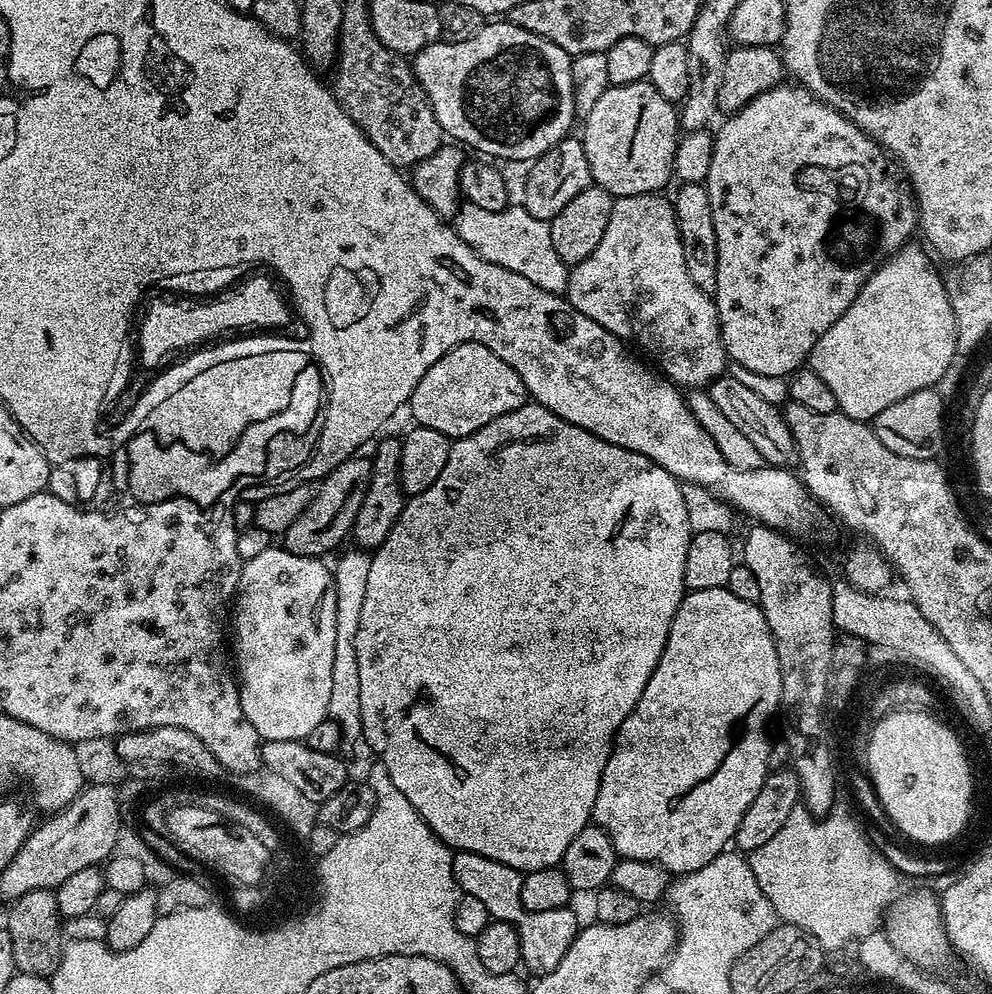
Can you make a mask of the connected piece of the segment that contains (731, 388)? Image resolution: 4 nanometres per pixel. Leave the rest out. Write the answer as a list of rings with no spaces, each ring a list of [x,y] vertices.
[[[725,374],[717,376],[707,389],[708,397],[726,414],[726,418],[733,426],[738,426],[746,438],[750,438],[750,443],[754,450],[758,450],[761,461],[768,466],[788,466],[793,463],[796,456],[796,443],[792,437],[792,432],[785,422],[781,409],[777,405],[766,402],[766,399],[759,397],[747,386],[735,381],[734,378]]]

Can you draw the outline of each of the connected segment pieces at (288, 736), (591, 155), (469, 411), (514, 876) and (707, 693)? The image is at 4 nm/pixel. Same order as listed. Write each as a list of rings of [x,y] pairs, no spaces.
[[[280,546],[268,548],[267,552],[258,554],[257,557],[243,563],[240,572],[239,586],[234,597],[234,609],[232,612],[232,627],[234,626],[234,660],[240,663],[238,668],[238,687],[242,710],[254,726],[254,730],[260,735],[261,741],[266,740],[303,740],[307,741],[310,730],[318,726],[318,722],[328,719],[328,707],[330,706],[330,678],[334,674],[334,638],[337,628],[337,596],[335,579],[331,569],[324,564],[323,559],[315,556],[296,555]]]
[[[647,80],[609,86],[606,94],[598,98],[594,110],[590,110],[590,114],[583,117],[582,124],[586,162],[590,162],[590,174],[595,187],[605,188],[614,198],[647,192],[656,194],[663,189],[660,187],[668,179],[673,179],[672,163],[678,139],[678,112],[673,101],[662,98],[662,94],[658,94],[658,90],[654,90],[654,86]]]
[[[467,340],[442,354],[442,358],[422,374],[422,382],[418,382],[412,391],[410,409],[416,419],[413,421],[419,427],[438,430],[449,438],[459,438],[482,430],[482,426],[494,422],[494,418],[518,410],[529,400],[522,378],[518,378],[510,365],[502,362],[494,350]]]
[[[457,851],[452,858],[452,869],[454,870],[457,889],[459,889],[463,895],[482,898],[482,902],[485,904],[488,915],[492,920],[504,920],[516,928],[516,932],[520,936],[521,961],[526,962],[526,964],[529,964],[532,968],[541,968],[540,972],[544,974],[553,972],[559,966],[562,962],[562,958],[566,954],[566,950],[574,942],[574,938],[578,931],[576,916],[571,912],[571,907],[567,906],[554,910],[542,910],[541,912],[527,912],[522,906],[522,898],[520,897],[522,894],[524,876],[515,866],[503,864],[497,860],[491,860],[482,854]]]
[[[727,586],[689,591],[674,614],[670,634],[662,650],[662,658],[654,674],[650,674],[650,682],[646,682],[646,690],[642,690],[638,706],[634,706],[634,710],[616,733],[616,743],[612,745],[612,753],[604,767],[602,782],[598,786],[598,798],[594,798],[592,820],[595,827],[608,833],[617,857],[625,860],[645,860],[647,864],[661,864],[670,874],[687,874],[706,866],[733,843],[738,826],[742,822],[742,814],[750,810],[750,802],[758,798],[758,790],[762,790],[764,780],[769,774],[768,759],[773,737],[768,736],[768,727],[772,724],[772,715],[777,715],[781,690],[782,674],[779,672],[774,638],[759,603],[751,604],[742,602],[742,598],[734,598]]]

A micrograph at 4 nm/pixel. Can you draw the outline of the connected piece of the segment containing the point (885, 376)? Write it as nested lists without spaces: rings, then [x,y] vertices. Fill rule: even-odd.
[[[912,242],[905,243],[903,248],[893,252],[887,260],[883,261],[869,276],[868,281],[861,286],[860,292],[854,298],[851,306],[842,314],[842,318],[838,318],[838,322],[834,322],[834,326],[830,326],[830,330],[826,330],[826,334],[822,334],[822,338],[818,338],[818,342],[812,347],[810,367],[812,371],[818,374],[818,378],[822,378],[822,382],[826,382],[826,386],[830,386],[830,390],[834,390],[834,398],[839,411],[843,412],[845,416],[865,422],[871,421],[882,410],[886,410],[886,406],[890,406],[918,390],[936,386],[936,383],[947,374],[948,367],[952,364],[952,359],[957,359],[954,310],[950,306],[950,298],[944,289],[941,273],[938,274],[932,269],[932,264],[928,261],[929,253],[923,247],[921,248],[916,244],[912,244]]]

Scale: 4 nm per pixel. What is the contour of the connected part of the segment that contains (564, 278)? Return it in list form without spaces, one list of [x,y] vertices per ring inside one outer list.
[[[465,203],[454,217],[454,227],[462,242],[470,245],[486,262],[494,262],[494,266],[506,266],[506,270],[514,270],[514,274],[530,278],[534,286],[547,292],[567,293],[570,268],[562,262],[562,258],[558,258],[558,250],[554,250],[549,221],[534,218],[534,214],[530,214],[523,206],[509,206],[501,212],[495,212]]]

